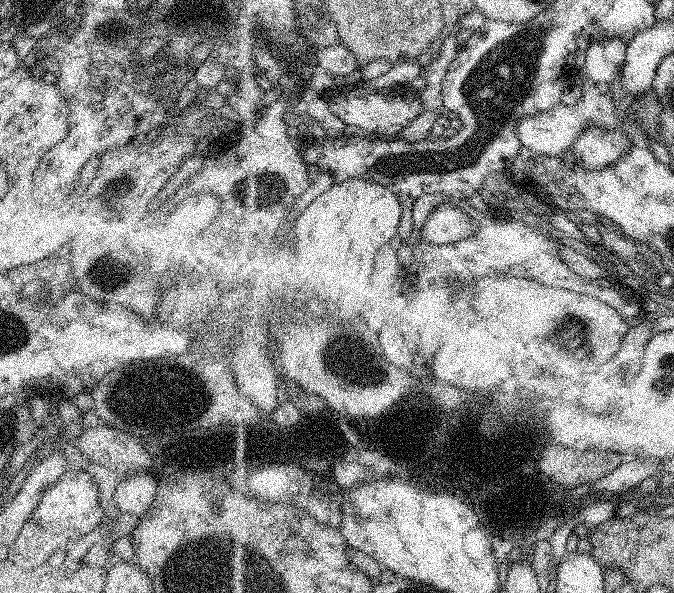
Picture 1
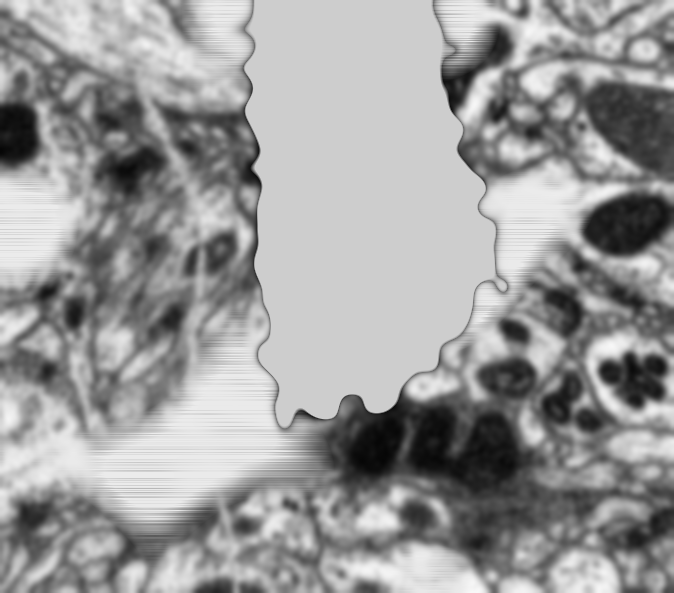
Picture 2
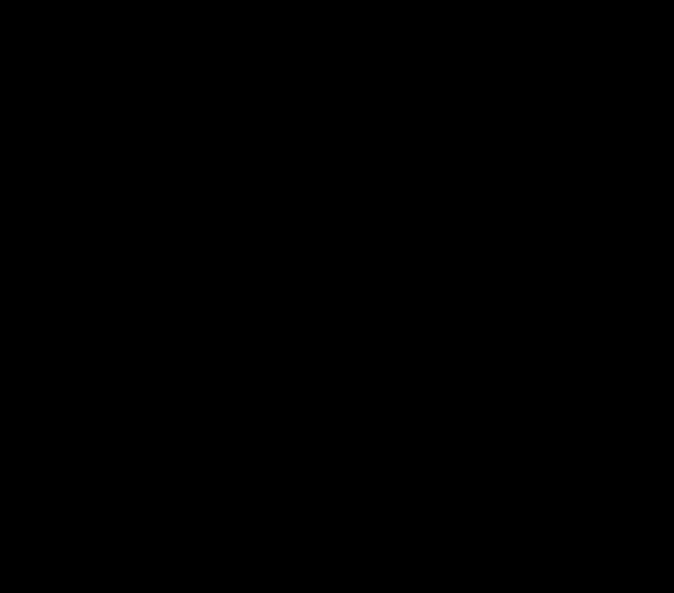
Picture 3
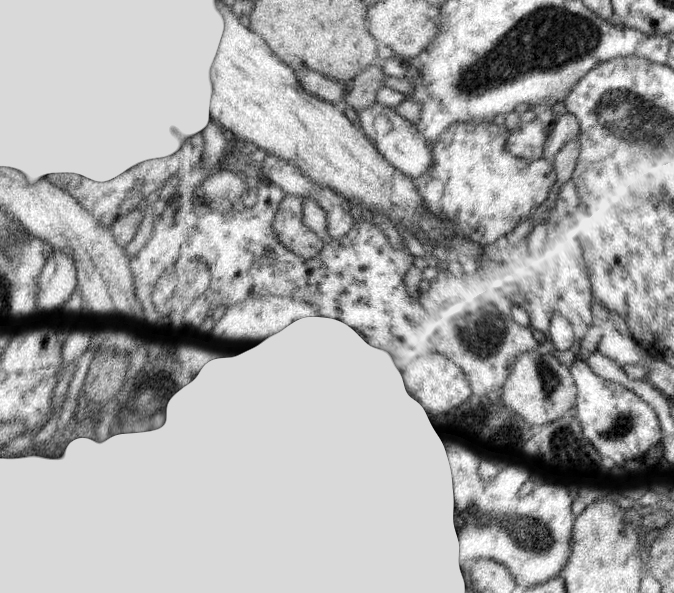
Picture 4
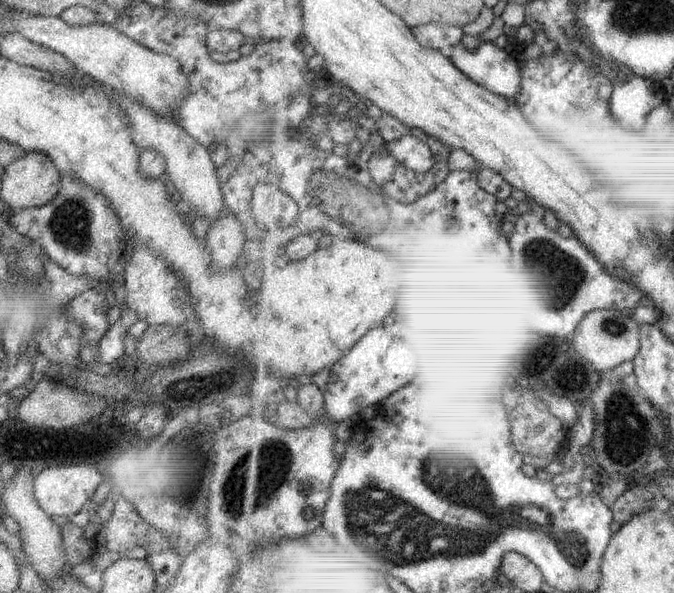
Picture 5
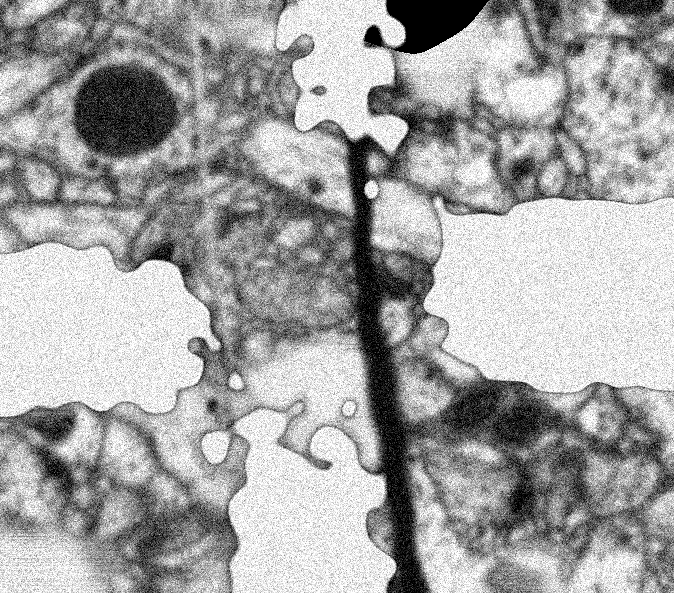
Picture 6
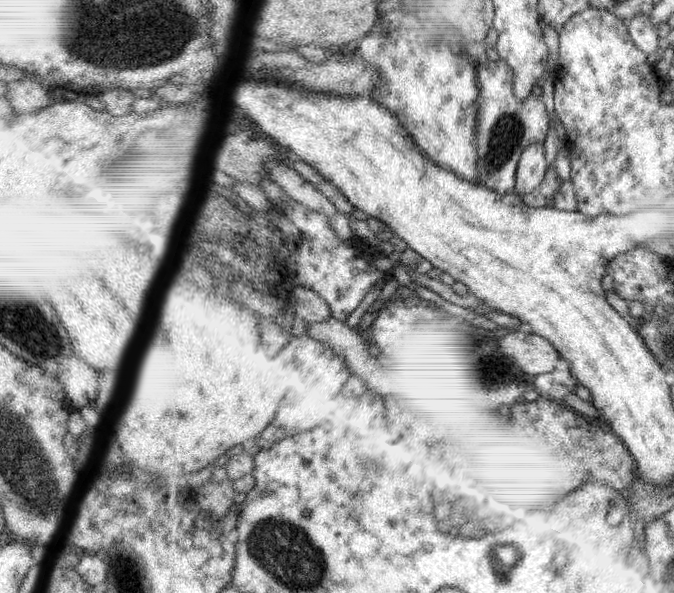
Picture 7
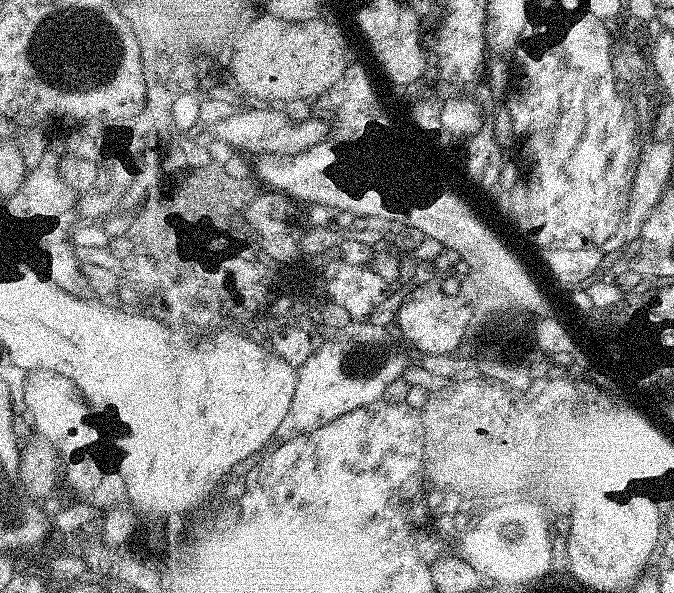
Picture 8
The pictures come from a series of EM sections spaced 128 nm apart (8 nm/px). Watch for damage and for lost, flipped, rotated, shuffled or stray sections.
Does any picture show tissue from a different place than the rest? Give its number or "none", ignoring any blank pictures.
none

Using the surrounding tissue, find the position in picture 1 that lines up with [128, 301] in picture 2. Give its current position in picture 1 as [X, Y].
[178, 213]

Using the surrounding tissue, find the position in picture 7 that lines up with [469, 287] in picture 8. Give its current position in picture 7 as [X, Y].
[448, 296]

